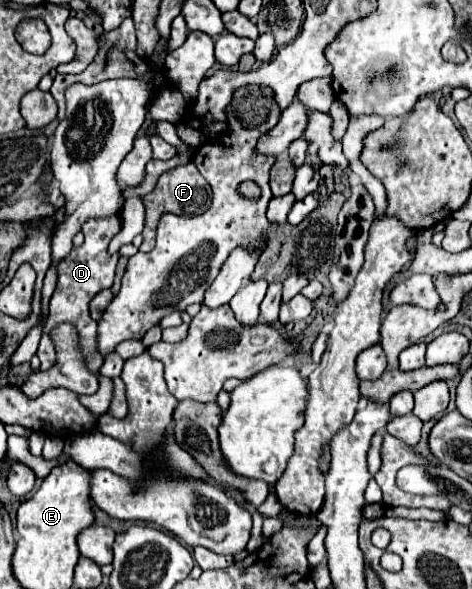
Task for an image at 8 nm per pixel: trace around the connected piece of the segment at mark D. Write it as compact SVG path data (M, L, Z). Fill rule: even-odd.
M110 216L110 218L96 218L88 220L82 226L84 234L84 244L80 248L74 248L60 264L58 264L58 286L54 290L54 296L50 300L50 318L44 326L44 334L38 346L38 358L40 358L40 370L50 370L56 362L56 348L52 346L52 326L58 326L60 322L72 322L76 326L76 332L79 334L79 346L85 358L85 363L94 374L100 372L103 365L103 357L97 349L97 322L90 318L88 312L88 302L96 292L102 288L110 288L114 280L114 270L118 262L118 254L108 256L106 248L108 242L112 240L114 234L118 234L122 228L122 218L120 216Z

